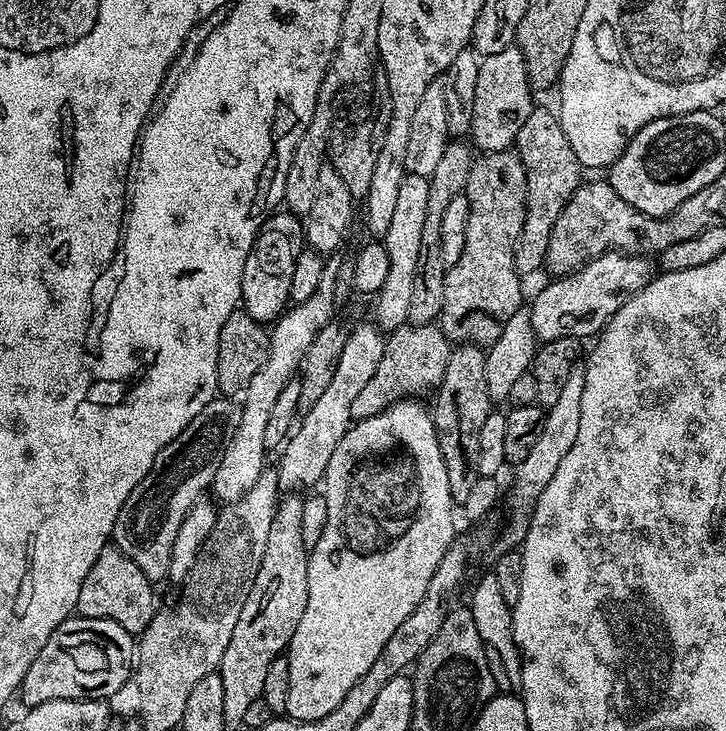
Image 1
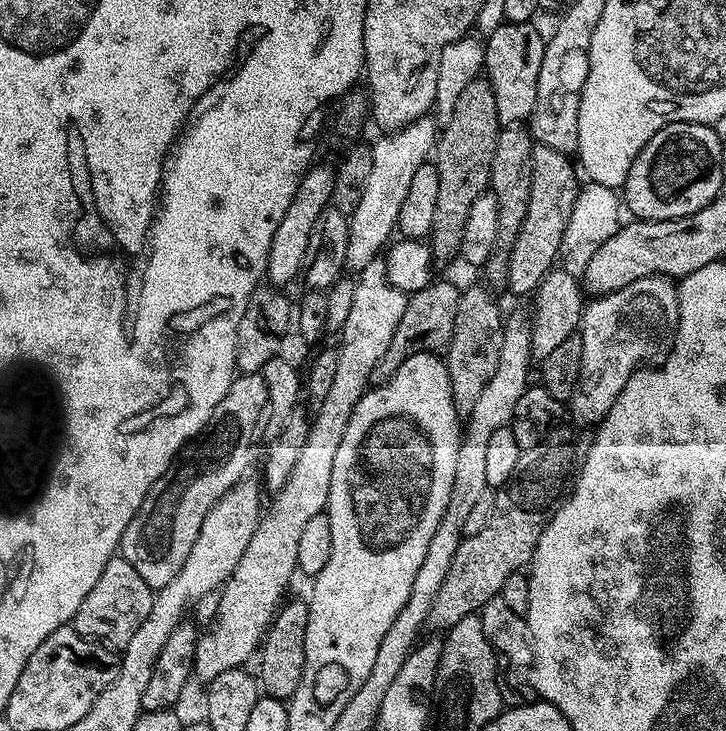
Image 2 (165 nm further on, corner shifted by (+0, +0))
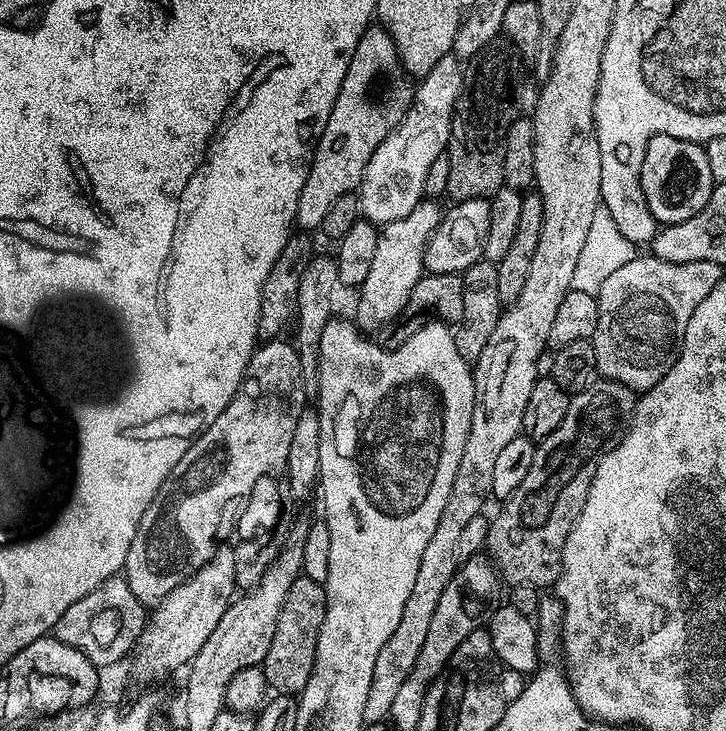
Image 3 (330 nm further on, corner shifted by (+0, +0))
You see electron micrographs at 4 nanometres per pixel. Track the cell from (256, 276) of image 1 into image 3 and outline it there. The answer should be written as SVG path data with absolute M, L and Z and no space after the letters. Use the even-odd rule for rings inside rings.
M369 26L362 34L354 54L350 58L350 66L346 70L346 78L342 78L342 86L338 90L338 98L328 115L326 126L320 139L316 142L316 151L312 154L310 174L306 174L306 183L302 185L302 194L298 194L298 210L295 223L304 228L319 229L322 218L326 218L330 206L338 202L338 198L355 193L364 177L366 162L378 150L378 146L402 122L402 118L412 105L413 81L400 65L400 55L386 29Z

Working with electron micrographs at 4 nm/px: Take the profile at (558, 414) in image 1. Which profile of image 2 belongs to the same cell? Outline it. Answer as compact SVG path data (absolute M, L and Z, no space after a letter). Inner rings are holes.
M647 276L638 278L636 282L630 282L629 285L622 286L613 292L608 292L605 296L589 299L585 303L578 329L578 335L582 338L582 364L576 389L570 401L573 425L599 425L604 415L610 410L610 406L614 406L618 394L622 394L626 382L641 365L659 366L672 353L672 344L676 341L676 315L680 313L677 291L677 285L669 277Z

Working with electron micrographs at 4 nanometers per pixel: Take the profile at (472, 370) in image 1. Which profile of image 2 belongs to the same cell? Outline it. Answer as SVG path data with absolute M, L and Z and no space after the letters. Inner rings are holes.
M472 284L468 289L460 292L460 300L456 304L456 317L454 318L454 326L452 327L452 339L447 341L448 356L446 355L446 363L448 365L448 373L450 374L450 390L452 397L456 403L456 411L461 414L468 414L475 409L478 398L482 398L482 390L486 390L486 386L490 382L490 378L494 374L494 370L498 366L498 358L500 357L500 333L502 331L502 311L496 305L496 300L484 288Z

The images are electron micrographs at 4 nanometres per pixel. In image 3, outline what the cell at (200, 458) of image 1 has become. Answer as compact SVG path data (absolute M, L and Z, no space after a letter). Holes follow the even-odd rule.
M268 338L257 347L252 353L248 368L244 372L244 380L240 383L240 389L236 391L236 396L230 402L230 406L226 406L226 410L222 410L222 414L218 414L218 418L214 418L214 422L210 422L210 426L205 428L199 436L195 437L188 444L186 454L182 454L182 458L178 462L178 466L174 466L174 470L170 470L170 474L162 482L162 486L158 490L158 494L154 498L154 502L150 502L150 506L146 510L146 514L142 514L142 522L138 522L138 530L134 534L134 542L130 542L130 550L126 554L126 562L122 569L122 575L128 581L130 590L134 590L134 598L138 598L138 602L142 602L145 606L155 606L161 604L162 601L170 595L174 589L182 582L186 582L194 575L199 568L206 566L212 562L212 556L218 550L216 544L216 535L220 532L220 523L224 520L224 511L231 506L235 500L243 501L245 497L251 494L251 487L258 478L269 474L273 471L276 460L278 465L284 466L287 462L287 450L290 449L291 434L294 433L294 426L297 416L306 408L306 397L304 395L304 379L300 376L300 363L298 362L298 354L296 353L295 343L284 341L284 338Z

